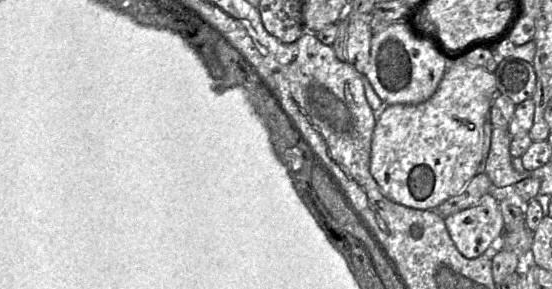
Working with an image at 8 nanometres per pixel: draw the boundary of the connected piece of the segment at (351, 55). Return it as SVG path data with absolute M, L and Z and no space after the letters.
M349 19L347 62L363 75L367 75L372 35L372 19Z

